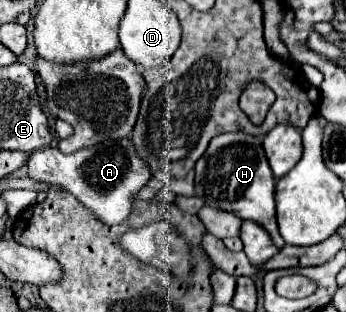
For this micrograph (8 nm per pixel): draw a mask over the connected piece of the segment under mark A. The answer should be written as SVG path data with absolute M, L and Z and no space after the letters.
M120 138L120 140L104 140L100 144L94 146L86 146L80 148L72 154L62 154L56 146L48 146L48 148L40 148L36 152L32 152L28 156L28 176L32 180L48 180L50 184L60 184L62 188L66 188L70 194L74 194L78 198L78 202L100 222L104 222L106 226L114 226L120 224L128 218L130 210L132 210L132 202L134 196L142 190L142 186L148 184L148 180L152 178L152 172L148 168L148 164L144 160L138 158L136 148L132 144L130 138Z

